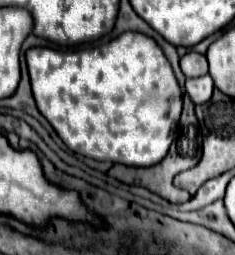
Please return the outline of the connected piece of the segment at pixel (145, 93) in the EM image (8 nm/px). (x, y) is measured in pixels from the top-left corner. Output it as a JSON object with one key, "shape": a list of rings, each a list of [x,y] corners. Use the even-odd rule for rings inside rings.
{"shape":[[[124,32],[106,44],[80,48],[76,54],[60,54],[50,48],[33,47],[26,52],[26,64],[40,114],[52,124],[56,134],[72,152],[126,166],[154,166],[168,154],[180,120],[184,92],[162,48],[150,36],[142,32]],[[98,102],[104,104],[102,110],[98,110]]]}

